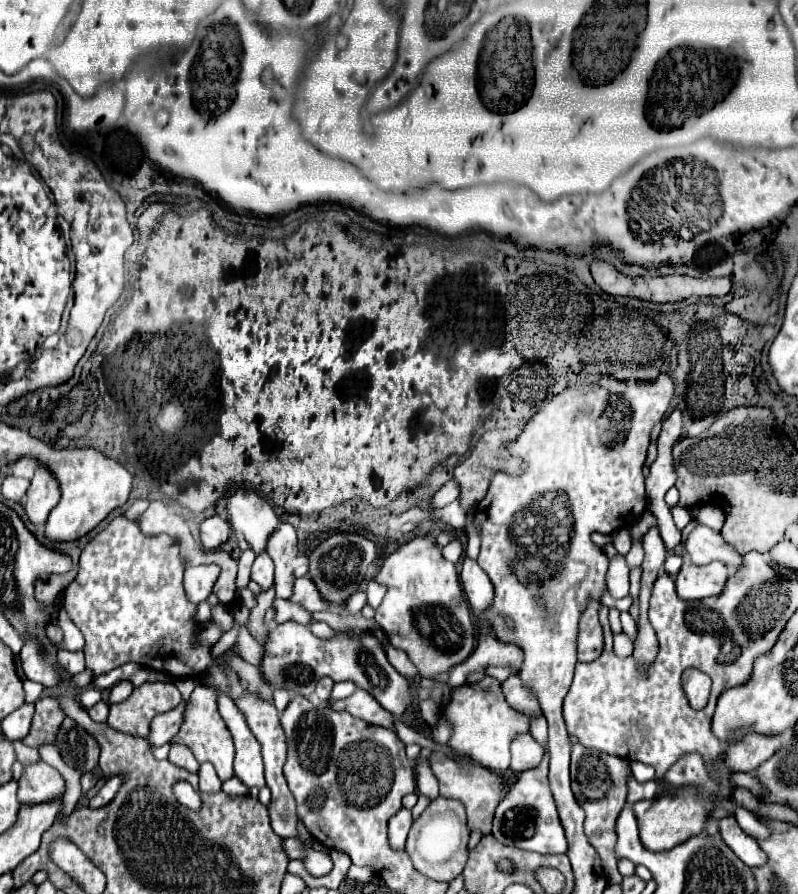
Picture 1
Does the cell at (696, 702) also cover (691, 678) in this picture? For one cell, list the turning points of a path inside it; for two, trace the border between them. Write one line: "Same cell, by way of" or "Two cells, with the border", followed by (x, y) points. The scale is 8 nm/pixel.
Same cell, by way of (692, 690)

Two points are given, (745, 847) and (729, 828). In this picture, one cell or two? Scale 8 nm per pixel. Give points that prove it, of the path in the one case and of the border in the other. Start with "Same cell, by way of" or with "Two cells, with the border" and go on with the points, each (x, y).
Same cell, by way of (732, 841)

